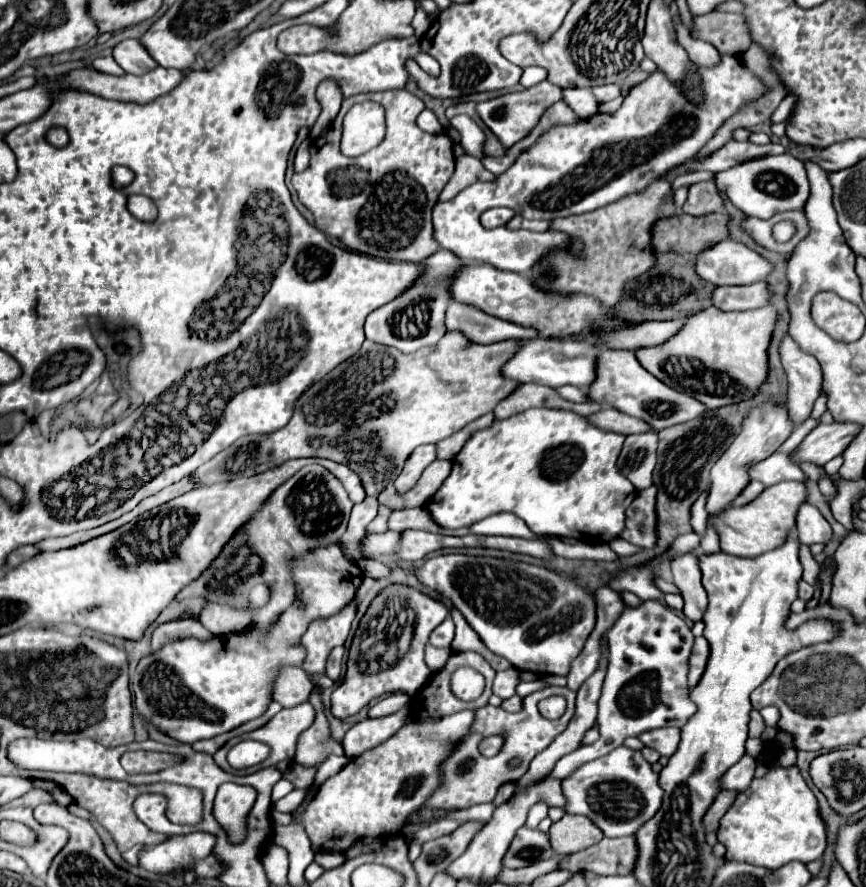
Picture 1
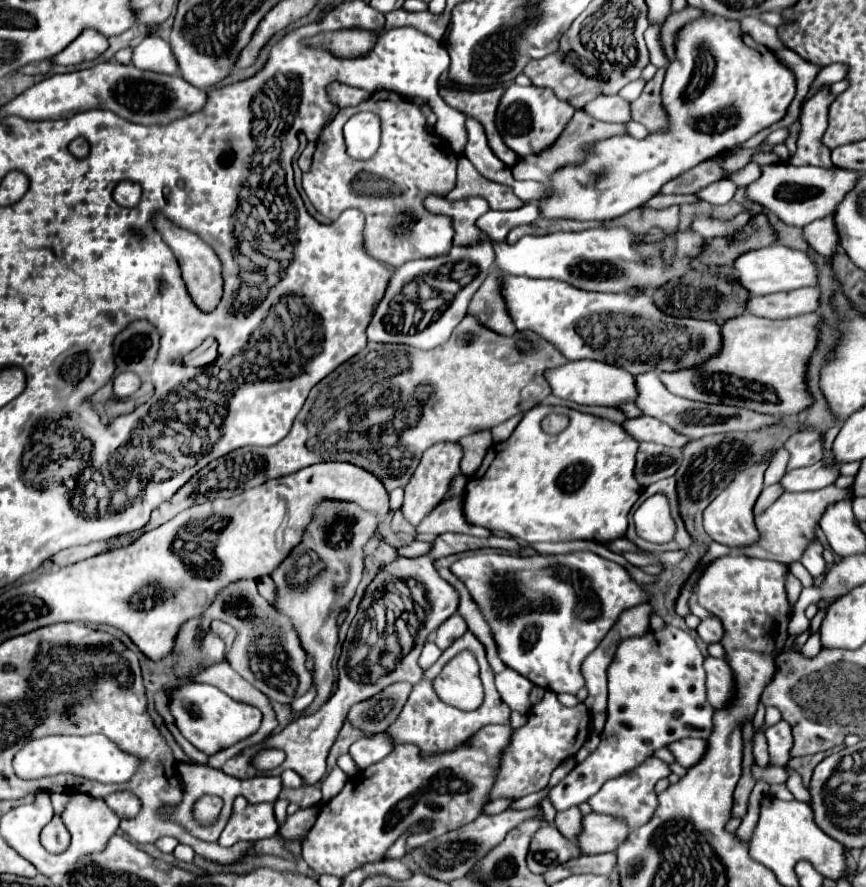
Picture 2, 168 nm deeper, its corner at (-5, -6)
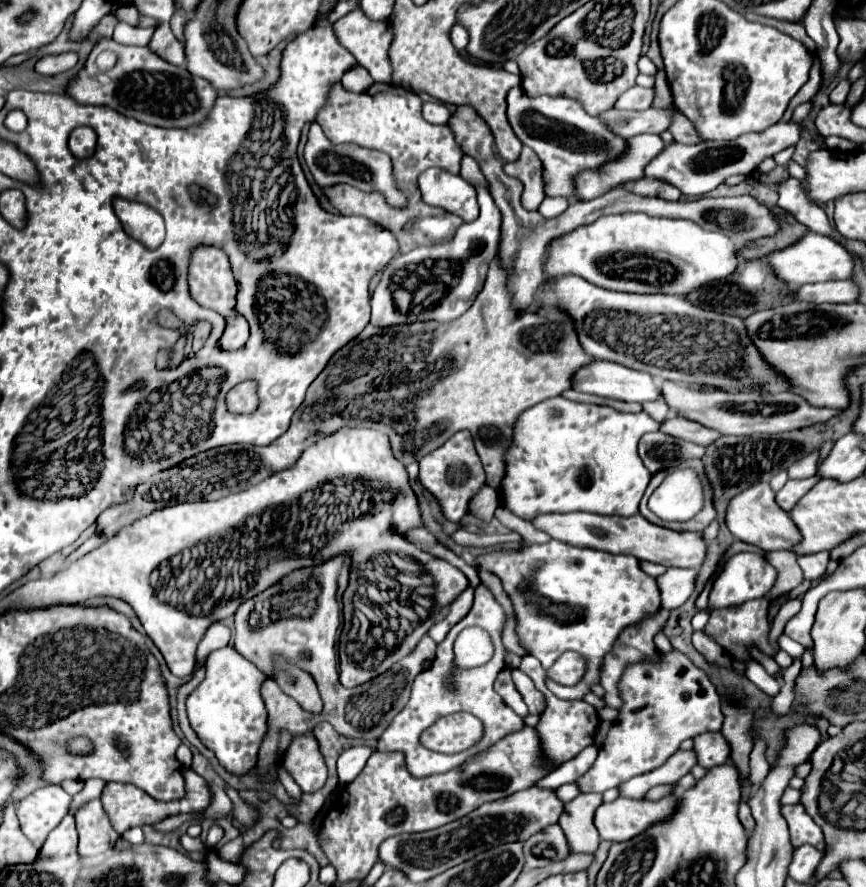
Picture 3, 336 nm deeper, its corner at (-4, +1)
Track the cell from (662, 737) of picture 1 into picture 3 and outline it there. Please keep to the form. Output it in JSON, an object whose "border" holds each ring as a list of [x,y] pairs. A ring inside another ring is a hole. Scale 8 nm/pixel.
{"border":[[[707,732],[695,736],[693,750],[697,756],[697,764],[703,768],[713,768],[729,760],[729,746],[719,732]]]}

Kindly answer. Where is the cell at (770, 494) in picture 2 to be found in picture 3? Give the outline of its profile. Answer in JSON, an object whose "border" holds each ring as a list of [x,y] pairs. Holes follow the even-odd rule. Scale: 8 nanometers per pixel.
{"border":[[[819,478],[789,480],[779,492],[775,492],[775,502],[779,504],[779,508],[789,510],[793,502],[797,502],[797,498],[801,498],[801,494],[805,494],[805,490],[809,490],[809,486],[813,486],[815,482],[819,482]]]}

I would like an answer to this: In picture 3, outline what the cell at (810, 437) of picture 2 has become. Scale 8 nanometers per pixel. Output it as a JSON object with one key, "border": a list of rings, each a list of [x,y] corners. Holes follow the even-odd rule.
{"border":[[[813,448],[809,454],[805,454],[803,458],[795,460],[791,466],[789,466],[789,478],[809,478],[815,474],[815,466],[817,466],[817,460],[819,460],[819,450]]]}

